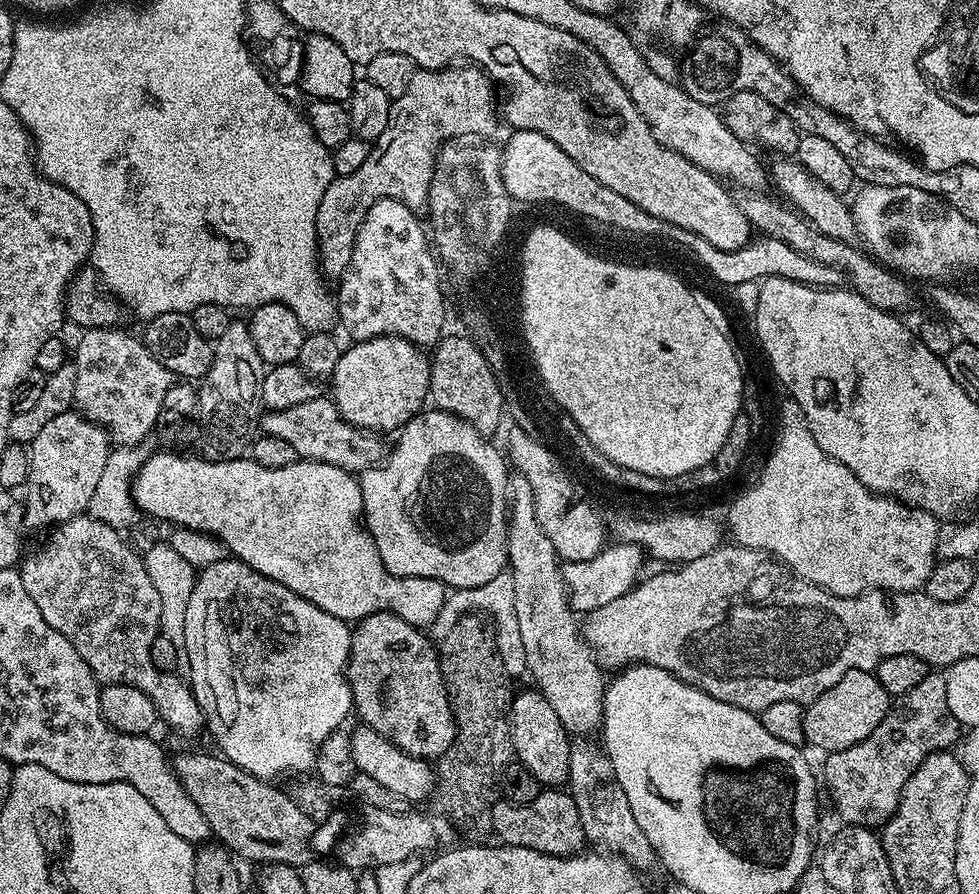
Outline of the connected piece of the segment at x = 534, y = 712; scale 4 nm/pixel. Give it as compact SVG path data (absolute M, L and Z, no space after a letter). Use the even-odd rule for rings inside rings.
M538 690L517 691L512 697L508 721L512 727L512 751L515 759L538 778L541 786L560 786L568 779L570 770L570 750L572 740L569 732L562 726L558 714L554 714L550 702Z

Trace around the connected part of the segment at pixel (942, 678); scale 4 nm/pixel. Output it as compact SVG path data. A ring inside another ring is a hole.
M932 670L926 678L922 678L922 682L918 682L918 686L914 686L914 690L910 690L905 696L899 697L889 707L886 718L882 718L880 725L874 730L874 734L870 734L866 738L862 738L862 742L858 742L854 746L850 746L846 750L838 750L837 752L829 752L823 757L824 759L824 780L822 776L822 784L828 787L828 792L832 795L832 804L836 807L838 815L844 819L843 823L848 826L855 826L857 828L871 828L873 830L879 829L893 814L896 812L896 807L900 801L902 790L906 786L906 782L910 782L910 778L914 774L914 770L918 770L918 766L930 754L935 752L942 752L953 747L952 743L959 741L962 736L962 726L954 718L954 714L950 714L950 705L946 702L946 675L943 671Z

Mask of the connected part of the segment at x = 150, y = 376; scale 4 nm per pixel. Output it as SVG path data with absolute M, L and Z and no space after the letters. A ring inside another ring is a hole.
M90 328L85 329L81 334L81 338L72 354L72 363L75 366L75 407L83 413L88 420L94 421L96 424L102 425L109 434L109 439L115 445L132 446L138 444L148 435L153 433L153 430L157 427L160 419L160 412L162 408L162 401L166 398L166 393L176 383L176 377L173 372L167 370L152 354L149 352L149 348L137 335L136 337L122 331L122 328Z

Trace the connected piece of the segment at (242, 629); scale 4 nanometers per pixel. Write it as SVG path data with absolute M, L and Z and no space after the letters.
M227 558L222 561L216 561L213 565L206 566L196 577L196 585L194 586L194 594L190 594L190 606L186 606L186 668L188 664L188 672L192 675L190 679L190 687L194 698L198 702L198 706L204 715L204 722L206 725L207 735L212 735L212 740L217 744L219 755L223 756L225 760L229 760L234 766L238 766L246 774L256 776L258 779L265 782L275 781L275 776L280 776L283 772L304 772L307 770L315 769L316 756L320 753L320 747L323 746L325 738L331 735L332 732L341 731L345 727L344 719L349 715L350 717L354 712L354 705L352 703L352 688L348 684L348 677L344 671L348 667L348 655L350 654L350 646L352 645L353 629L349 627L345 621L334 618L334 614L326 614L326 610L322 610L318 606L314 606L306 598L302 598L298 594L294 594L294 590L290 590L286 586L282 586L278 582L274 582L270 578L266 578L262 574L258 574L250 566L246 566L241 560L235 558Z

